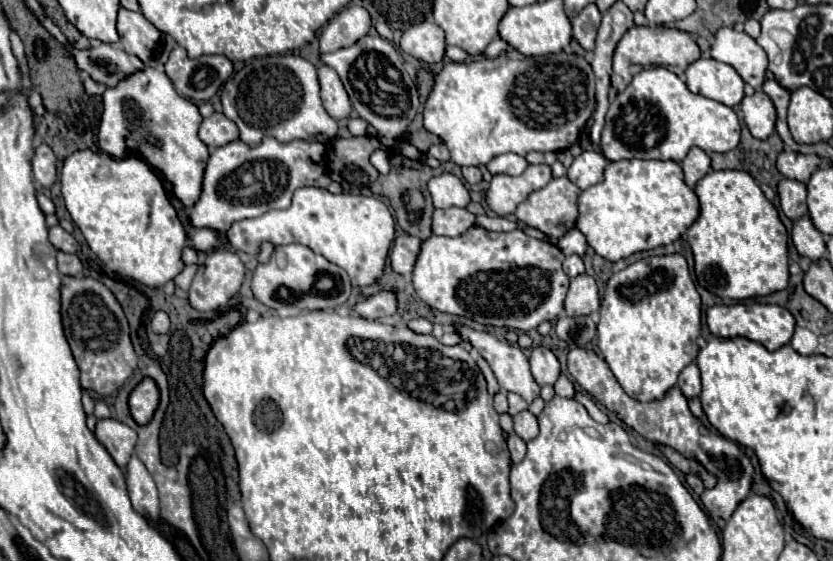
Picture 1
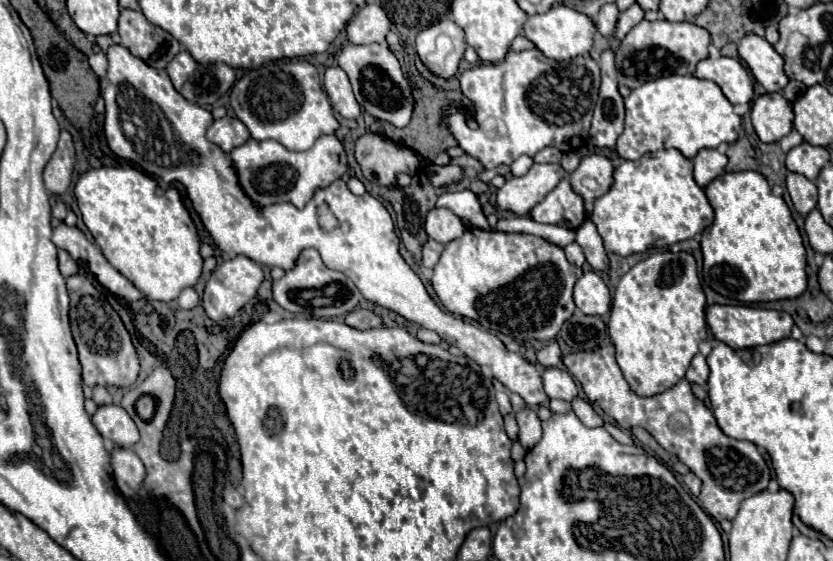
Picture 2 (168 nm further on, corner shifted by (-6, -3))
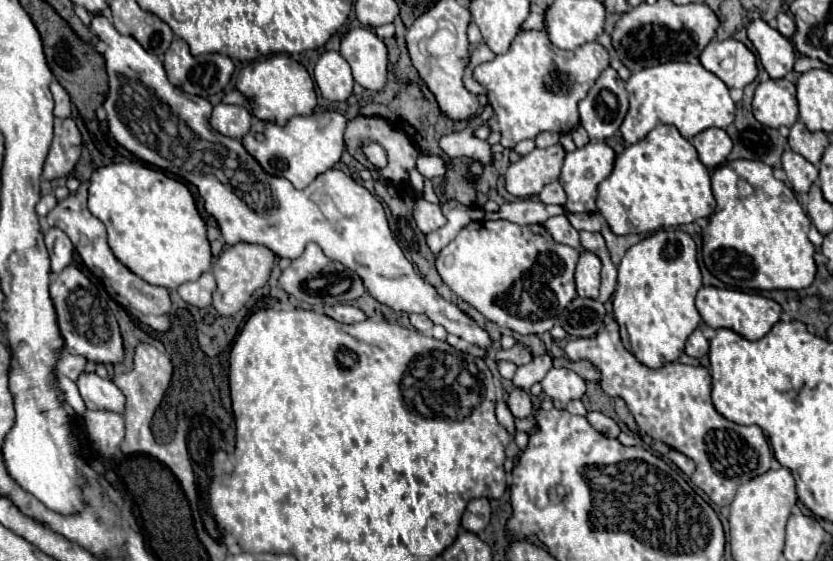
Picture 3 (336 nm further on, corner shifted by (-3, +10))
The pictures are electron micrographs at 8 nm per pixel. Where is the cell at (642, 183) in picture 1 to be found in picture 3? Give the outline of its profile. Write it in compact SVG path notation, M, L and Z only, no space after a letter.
M659 124L641 142L627 146L617 156L613 172L599 184L597 208L607 218L615 234L629 234L633 228L649 232L665 226L689 224L695 222L697 218L707 218L715 210L715 198L711 192L709 170L697 158L695 146L687 138L683 138L675 126Z

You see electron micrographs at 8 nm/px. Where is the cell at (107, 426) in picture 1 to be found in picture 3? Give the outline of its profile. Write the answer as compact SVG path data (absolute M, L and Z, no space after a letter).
M81 372L75 380L79 394L87 408L103 408L103 410L117 410L123 412L125 396L123 392L109 380L101 378L95 372Z

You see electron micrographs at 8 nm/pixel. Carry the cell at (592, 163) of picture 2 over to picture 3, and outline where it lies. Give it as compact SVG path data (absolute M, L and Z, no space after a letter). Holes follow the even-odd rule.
M589 142L587 146L583 146L575 152L569 152L565 156L565 164L563 164L561 176L559 176L559 184L563 186L563 190L567 194L567 202L565 202L563 210L595 214L597 212L597 206L595 206L597 186L611 174L613 162L615 162L615 152L605 142ZM587 174L591 174L591 176L587 176Z

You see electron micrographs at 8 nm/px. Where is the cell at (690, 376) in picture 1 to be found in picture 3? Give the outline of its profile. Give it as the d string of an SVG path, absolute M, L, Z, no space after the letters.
M697 328L697 330L687 338L685 352L687 352L689 356L693 356L693 358L701 358L701 356L707 354L707 350L709 350L709 342L707 342L707 338L701 334L701 330Z

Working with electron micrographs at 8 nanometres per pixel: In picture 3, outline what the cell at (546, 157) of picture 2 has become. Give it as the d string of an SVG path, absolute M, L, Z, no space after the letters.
M541 132L537 138L537 148L547 148L547 146L553 146L559 142L559 134L557 132Z

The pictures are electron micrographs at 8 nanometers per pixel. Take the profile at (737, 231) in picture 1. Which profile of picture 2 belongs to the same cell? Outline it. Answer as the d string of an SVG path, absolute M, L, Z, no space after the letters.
M758 171L725 172L704 191L716 215L700 239L704 283L742 303L802 295L806 291L806 249L786 201L770 191L768 181Z

